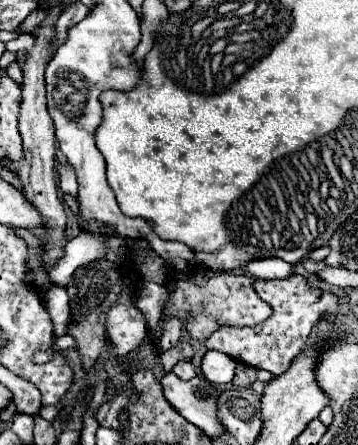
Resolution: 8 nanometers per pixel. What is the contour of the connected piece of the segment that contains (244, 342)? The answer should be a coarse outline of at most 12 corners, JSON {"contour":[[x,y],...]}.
{"contour":[[302,275],[258,281],[270,319],[206,339],[250,367],[282,375],[340,297]]}

